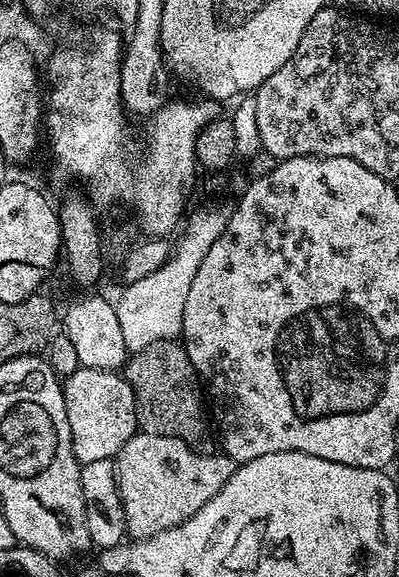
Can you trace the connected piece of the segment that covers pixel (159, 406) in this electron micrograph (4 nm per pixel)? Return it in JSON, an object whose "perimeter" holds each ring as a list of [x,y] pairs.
{"perimeter":[[[178,340],[151,343],[143,350],[130,354],[125,366],[125,376],[129,387],[133,387],[140,432],[177,438],[195,453],[212,452],[215,443],[212,433],[209,433],[208,410],[201,378],[196,373],[186,349]]]}

